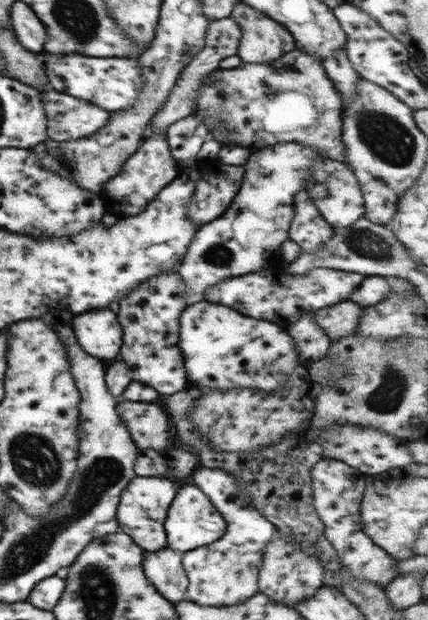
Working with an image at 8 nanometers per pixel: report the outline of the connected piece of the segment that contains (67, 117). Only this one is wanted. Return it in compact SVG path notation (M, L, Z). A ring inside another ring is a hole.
M51 89L41 94L47 116L47 137L53 141L73 141L93 135L109 119L110 111L89 101Z

